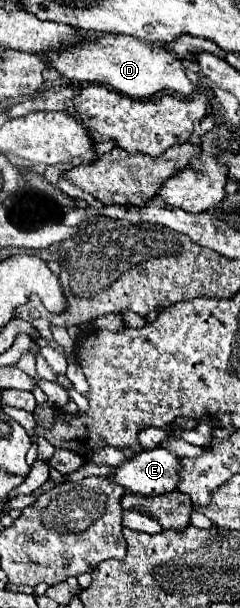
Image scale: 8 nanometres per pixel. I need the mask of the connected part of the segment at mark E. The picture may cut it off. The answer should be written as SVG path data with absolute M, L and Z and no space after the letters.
M167 448L143 450L117 468L113 482L135 494L165 494L177 490L181 458Z

